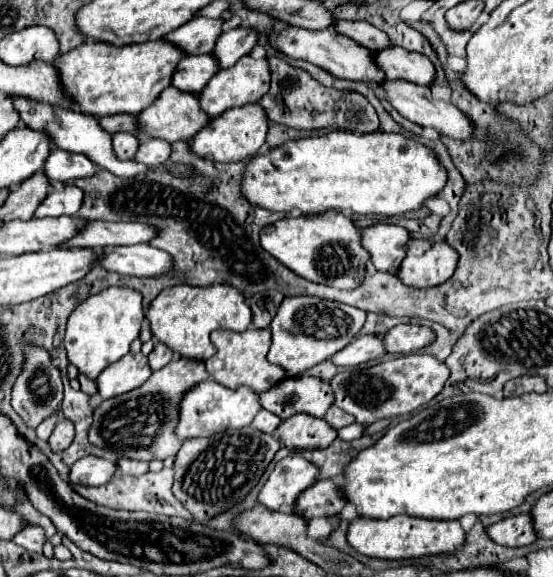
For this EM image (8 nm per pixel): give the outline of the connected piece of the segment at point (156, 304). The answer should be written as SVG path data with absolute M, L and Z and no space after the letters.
M169 287L153 299L147 309L147 319L151 325L153 337L167 345L173 353L185 359L207 361L215 347L209 341L211 331L229 329L245 331L251 325L251 309L245 305L245 297L235 287Z

